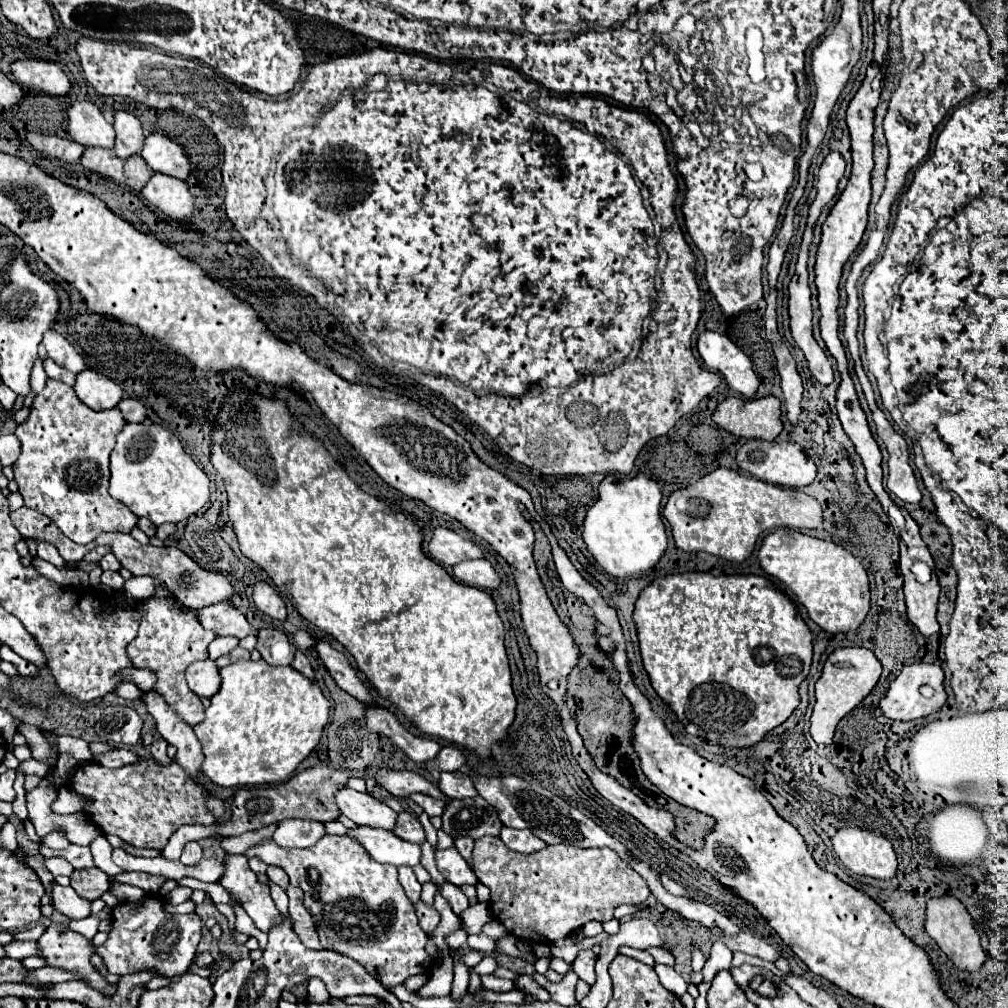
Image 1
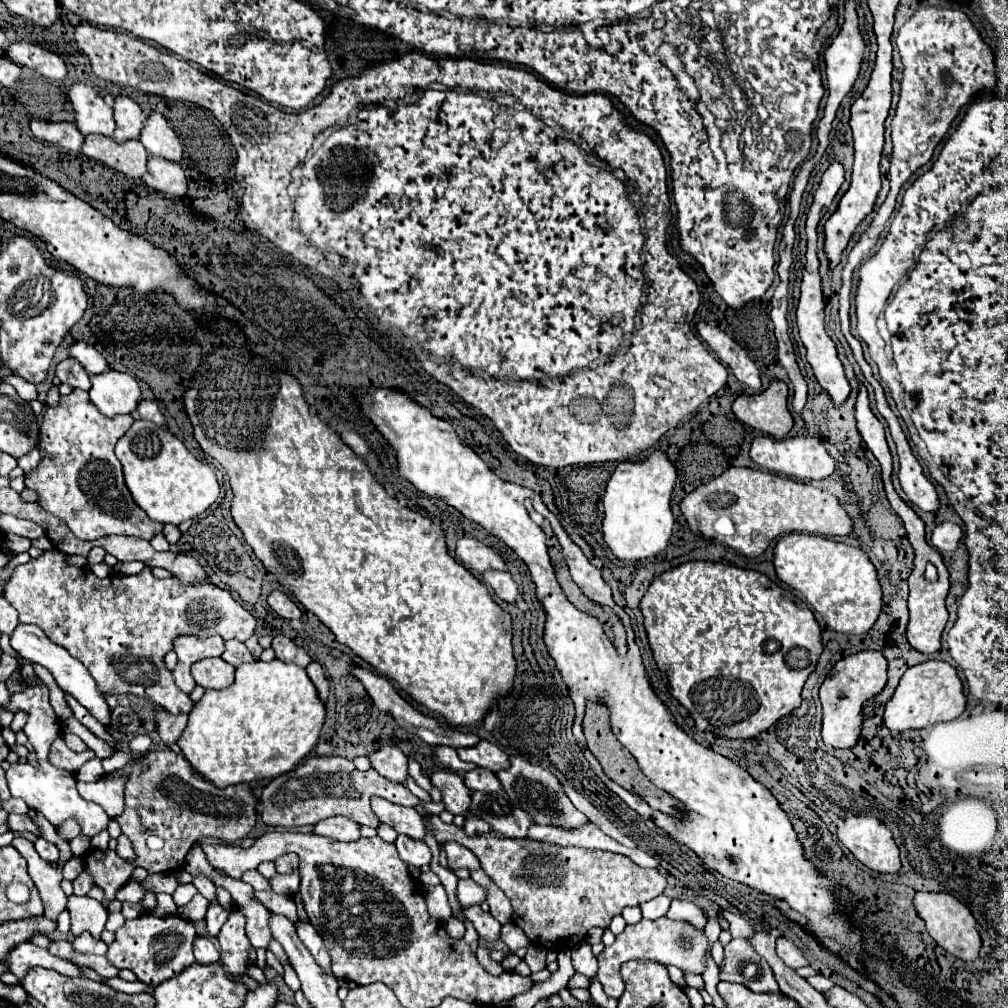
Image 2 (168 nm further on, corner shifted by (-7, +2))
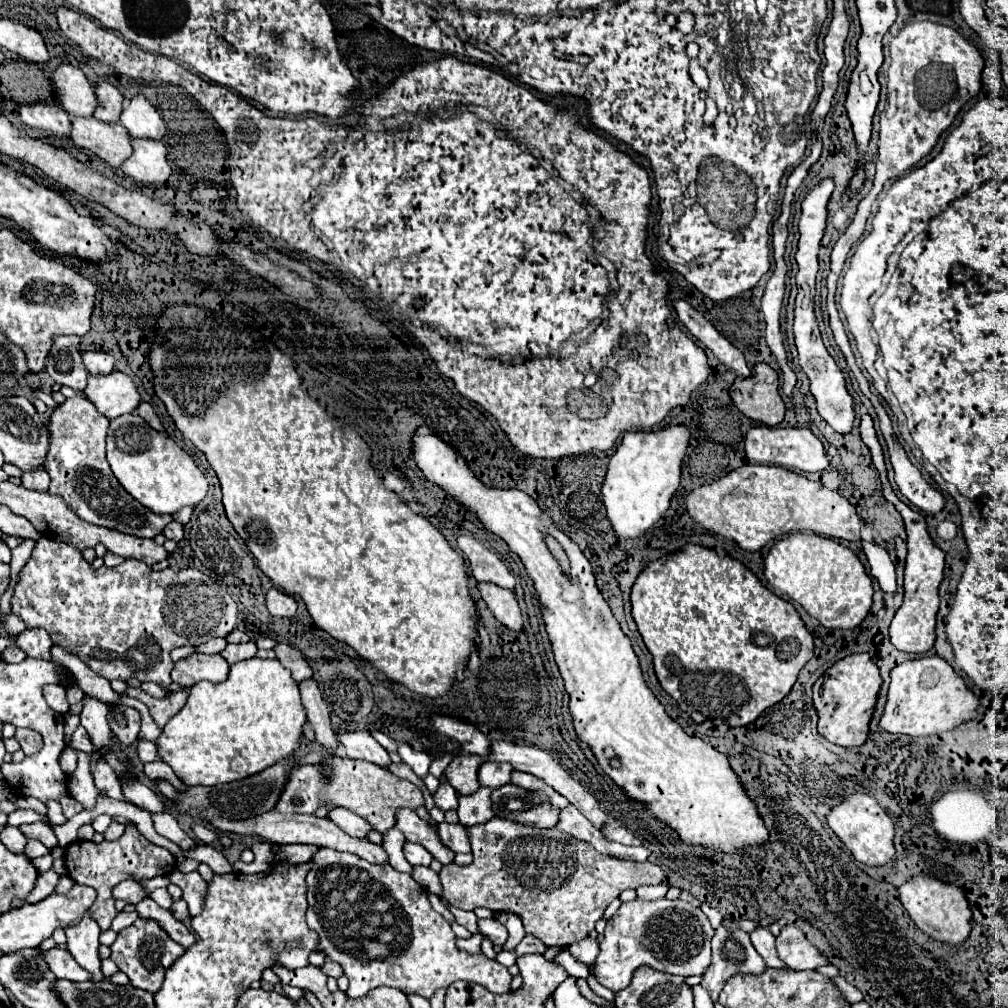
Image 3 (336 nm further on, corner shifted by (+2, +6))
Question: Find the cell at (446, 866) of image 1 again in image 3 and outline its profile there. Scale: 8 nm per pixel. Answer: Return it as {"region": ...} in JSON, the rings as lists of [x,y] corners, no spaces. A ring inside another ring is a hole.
{"region":[[[439,824],[437,826],[437,834],[441,838],[441,842],[455,854],[471,854],[471,846],[465,834],[465,826],[463,824]]]}

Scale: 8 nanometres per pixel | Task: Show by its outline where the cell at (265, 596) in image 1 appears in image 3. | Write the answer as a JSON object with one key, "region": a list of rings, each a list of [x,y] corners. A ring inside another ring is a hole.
{"region":[[[271,588],[267,592],[265,604],[267,604],[267,610],[271,616],[281,616],[281,618],[291,618],[291,616],[295,616],[295,610],[297,610],[295,598],[277,588]]]}

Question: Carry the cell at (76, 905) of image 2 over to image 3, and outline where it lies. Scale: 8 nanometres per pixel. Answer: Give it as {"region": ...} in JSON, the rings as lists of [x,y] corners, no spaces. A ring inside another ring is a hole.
{"region":[[[89,910],[83,914],[79,924],[65,928],[67,950],[77,960],[79,966],[93,972],[93,982],[103,980],[101,958],[99,958],[99,950],[97,950],[99,948],[99,932],[101,930]]]}

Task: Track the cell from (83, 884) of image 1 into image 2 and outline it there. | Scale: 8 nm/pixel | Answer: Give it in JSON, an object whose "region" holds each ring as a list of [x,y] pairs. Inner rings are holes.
{"region":[[[84,870],[84,872],[74,880],[74,894],[76,894],[76,896],[84,896],[92,886],[94,886],[92,876]]]}

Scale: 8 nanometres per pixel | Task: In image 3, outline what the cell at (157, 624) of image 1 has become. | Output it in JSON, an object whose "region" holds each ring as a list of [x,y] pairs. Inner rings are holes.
{"region":[[[211,638],[211,640],[207,640],[205,644],[195,646],[195,652],[211,652],[211,654],[219,654],[219,652],[225,648],[225,644],[227,644],[225,638]]]}

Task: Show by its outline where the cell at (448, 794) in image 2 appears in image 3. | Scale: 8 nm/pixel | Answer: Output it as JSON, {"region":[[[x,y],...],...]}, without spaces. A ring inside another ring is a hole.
{"region":[[[477,754],[455,756],[451,760],[451,764],[445,768],[443,776],[457,790],[457,794],[471,796],[471,794],[475,794],[479,790],[479,784],[477,784],[479,764],[481,764],[481,760],[477,760]]]}

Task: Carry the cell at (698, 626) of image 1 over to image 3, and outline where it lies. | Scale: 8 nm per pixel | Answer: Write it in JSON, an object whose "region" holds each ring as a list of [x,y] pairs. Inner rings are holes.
{"region":[[[697,544],[649,562],[633,584],[631,604],[637,630],[653,656],[661,688],[695,722],[713,720],[731,728],[755,722],[769,706],[791,692],[799,670],[813,656],[813,636],[791,602],[767,590],[741,562],[729,556],[719,558],[715,550]]]}

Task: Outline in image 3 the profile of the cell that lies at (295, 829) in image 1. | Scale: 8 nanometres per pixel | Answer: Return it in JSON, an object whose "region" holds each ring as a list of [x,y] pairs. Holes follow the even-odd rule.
{"region":[[[331,808],[327,818],[331,822],[335,822],[343,832],[347,832],[349,836],[355,836],[355,838],[365,838],[365,834],[369,830],[373,830],[373,826],[369,822],[361,820],[361,816],[357,816],[355,812],[349,812],[345,808]]]}

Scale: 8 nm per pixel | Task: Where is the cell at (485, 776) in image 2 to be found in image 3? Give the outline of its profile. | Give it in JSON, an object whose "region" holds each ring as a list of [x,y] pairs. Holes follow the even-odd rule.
{"region":[[[483,762],[477,770],[477,778],[481,786],[487,788],[499,788],[509,782],[509,772],[513,772],[511,764],[493,764],[493,762]]]}

